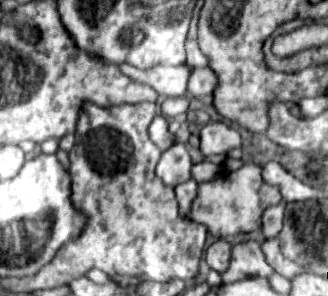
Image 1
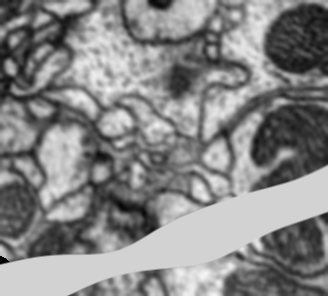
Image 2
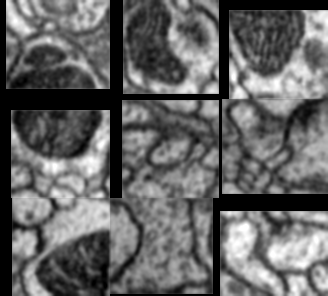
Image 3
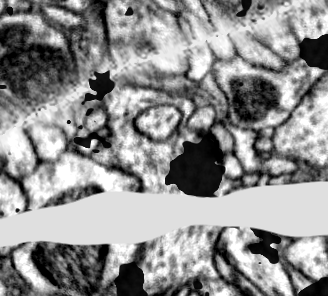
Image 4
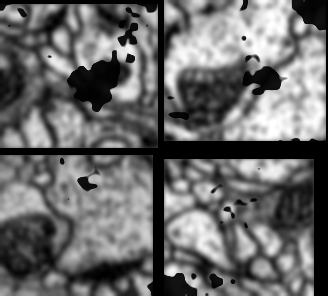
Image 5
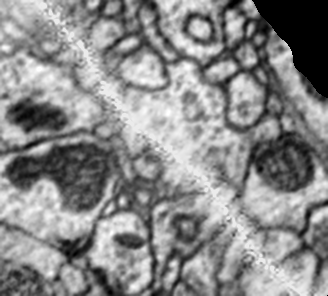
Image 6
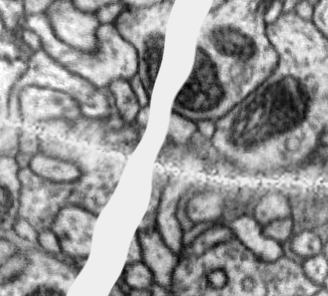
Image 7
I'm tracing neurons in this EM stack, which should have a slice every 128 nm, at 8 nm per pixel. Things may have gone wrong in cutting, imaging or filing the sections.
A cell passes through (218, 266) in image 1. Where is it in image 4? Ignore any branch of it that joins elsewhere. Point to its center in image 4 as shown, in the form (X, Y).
(242, 246)

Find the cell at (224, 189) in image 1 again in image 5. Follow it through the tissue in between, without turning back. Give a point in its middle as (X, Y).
(272, 242)

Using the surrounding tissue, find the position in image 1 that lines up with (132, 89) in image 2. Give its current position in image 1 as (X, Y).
(141, 190)

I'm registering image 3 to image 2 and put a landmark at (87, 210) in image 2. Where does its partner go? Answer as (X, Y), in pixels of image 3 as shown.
(317, 182)

